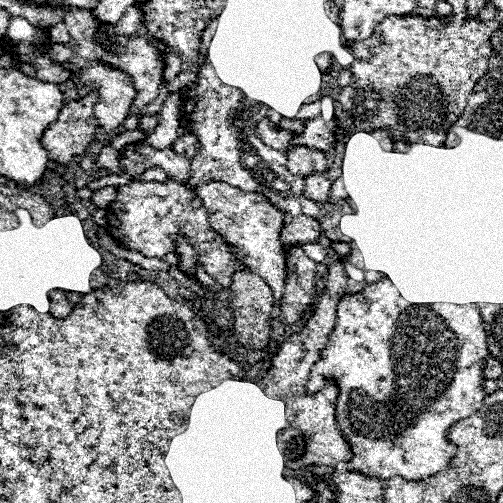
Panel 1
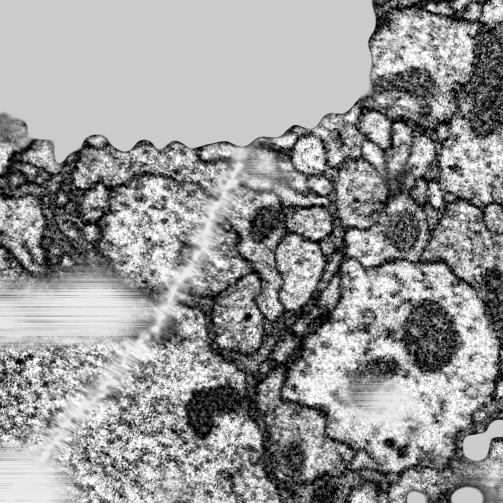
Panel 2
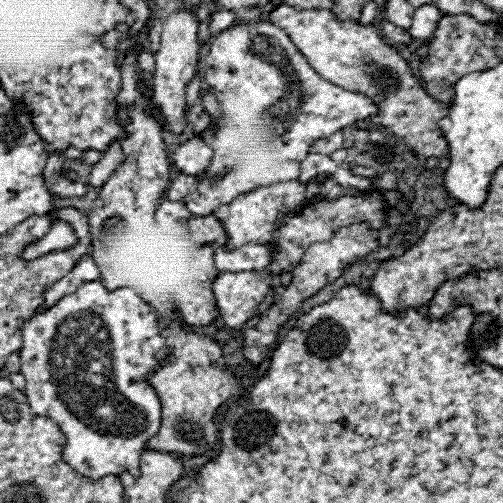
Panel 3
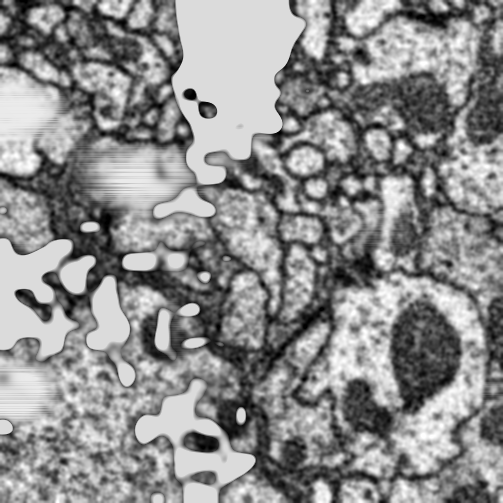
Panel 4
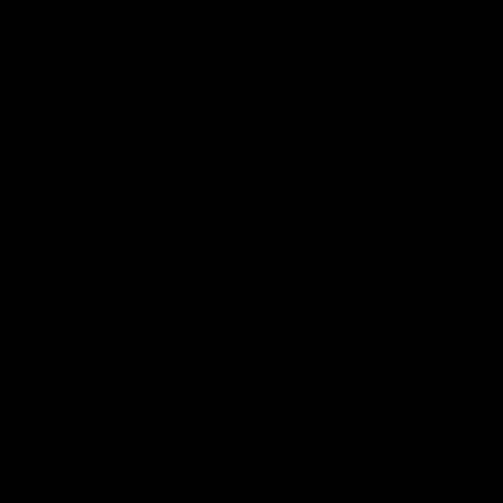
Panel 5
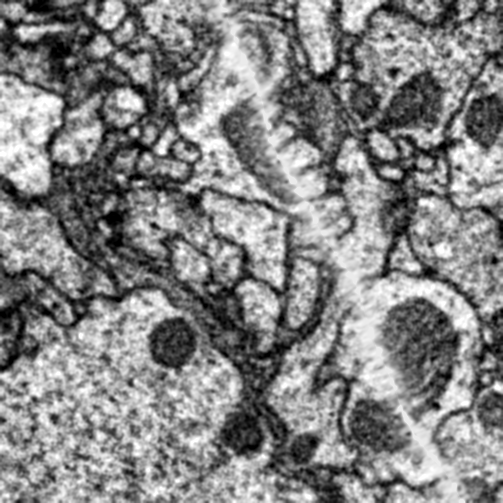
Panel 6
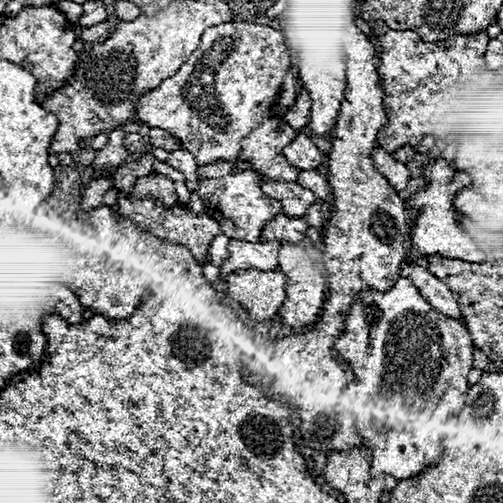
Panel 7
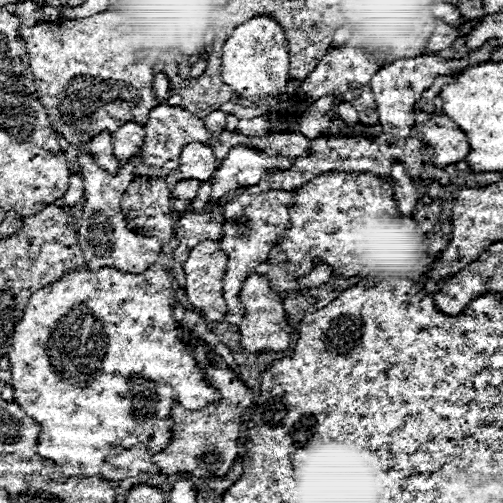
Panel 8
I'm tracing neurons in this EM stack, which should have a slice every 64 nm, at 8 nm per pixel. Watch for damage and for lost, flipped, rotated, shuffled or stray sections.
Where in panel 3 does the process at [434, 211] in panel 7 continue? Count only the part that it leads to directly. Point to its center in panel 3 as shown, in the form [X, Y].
[60, 238]

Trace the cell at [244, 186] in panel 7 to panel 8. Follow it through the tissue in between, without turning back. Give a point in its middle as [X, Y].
[252, 224]

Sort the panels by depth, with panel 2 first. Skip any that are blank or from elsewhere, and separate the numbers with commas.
2, 8, 4, 1, 6, 3, 7

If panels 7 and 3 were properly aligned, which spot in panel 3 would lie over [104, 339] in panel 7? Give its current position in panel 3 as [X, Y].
[405, 336]

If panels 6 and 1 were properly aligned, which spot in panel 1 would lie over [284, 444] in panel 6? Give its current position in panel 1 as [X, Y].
[281, 438]

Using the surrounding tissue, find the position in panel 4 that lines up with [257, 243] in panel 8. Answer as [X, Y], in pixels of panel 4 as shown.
[245, 243]

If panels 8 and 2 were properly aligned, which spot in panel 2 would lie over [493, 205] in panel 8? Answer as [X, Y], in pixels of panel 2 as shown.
[5, 212]

